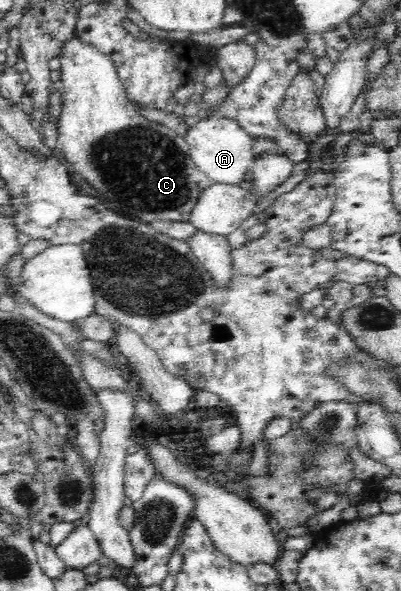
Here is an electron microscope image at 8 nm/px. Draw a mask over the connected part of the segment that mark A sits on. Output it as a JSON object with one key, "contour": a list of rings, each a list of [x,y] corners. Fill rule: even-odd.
{"contour":[[[212,117],[198,121],[196,125],[188,127],[185,140],[189,145],[189,154],[192,161],[213,182],[236,185],[243,181],[246,173],[255,161],[252,154],[252,138],[242,127],[226,117]]]}

